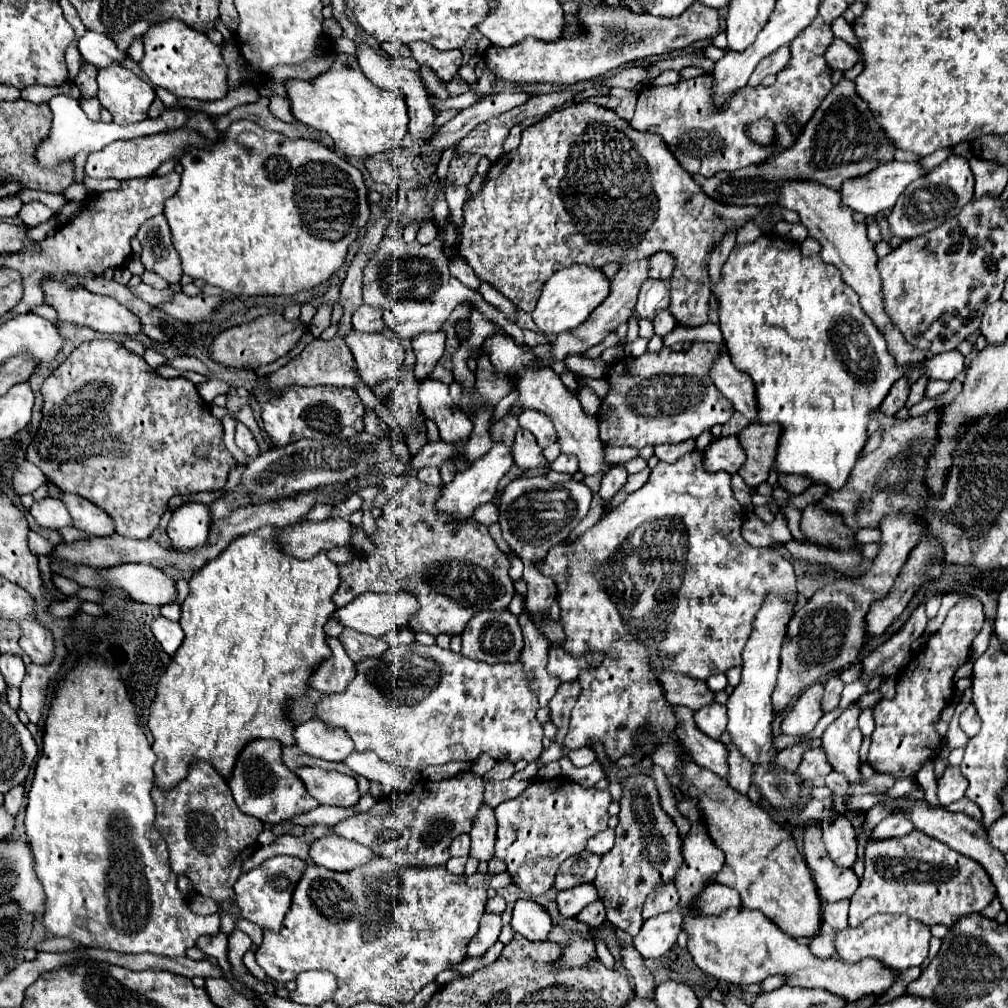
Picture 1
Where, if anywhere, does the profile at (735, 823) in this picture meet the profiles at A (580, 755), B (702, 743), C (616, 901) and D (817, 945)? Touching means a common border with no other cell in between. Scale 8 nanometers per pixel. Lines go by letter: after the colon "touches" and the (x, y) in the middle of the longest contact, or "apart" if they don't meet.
A: touches (593, 751)
B: touches (707, 769)
C: touches (659, 801)
D: touches (817, 934)

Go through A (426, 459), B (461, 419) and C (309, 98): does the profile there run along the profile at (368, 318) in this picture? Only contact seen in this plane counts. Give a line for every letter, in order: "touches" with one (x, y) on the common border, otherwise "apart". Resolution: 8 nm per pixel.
A: apart
B: apart
C: apart

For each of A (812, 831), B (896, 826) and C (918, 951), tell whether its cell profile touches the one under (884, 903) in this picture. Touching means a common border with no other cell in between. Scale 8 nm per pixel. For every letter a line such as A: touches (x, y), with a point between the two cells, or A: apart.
A: touches (856, 889)
B: touches (891, 837)
C: touches (891, 913)

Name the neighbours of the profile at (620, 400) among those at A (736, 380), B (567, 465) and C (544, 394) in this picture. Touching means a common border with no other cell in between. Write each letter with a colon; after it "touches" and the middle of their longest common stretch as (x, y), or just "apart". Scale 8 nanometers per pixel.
A: touches (715, 384)
B: apart
C: touches (598, 432)

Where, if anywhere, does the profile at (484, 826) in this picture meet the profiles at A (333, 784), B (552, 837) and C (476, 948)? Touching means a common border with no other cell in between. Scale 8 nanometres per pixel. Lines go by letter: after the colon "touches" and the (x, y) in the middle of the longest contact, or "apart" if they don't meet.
A: apart
B: touches (496, 832)
C: apart

